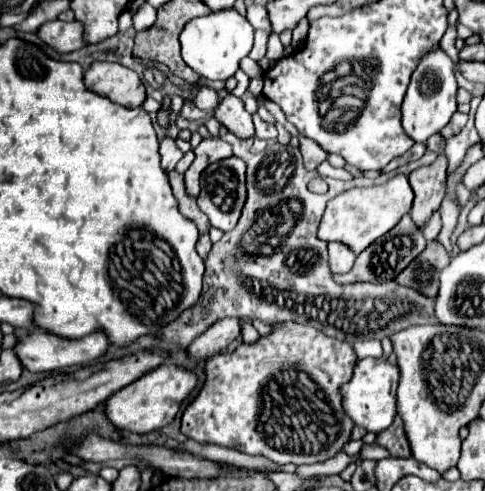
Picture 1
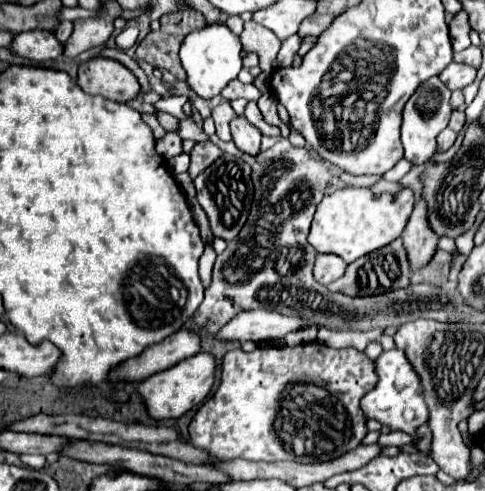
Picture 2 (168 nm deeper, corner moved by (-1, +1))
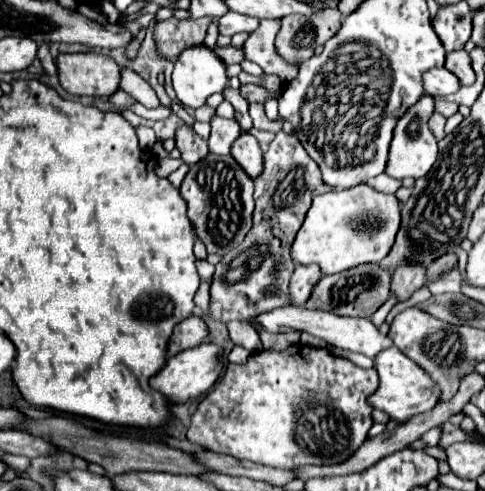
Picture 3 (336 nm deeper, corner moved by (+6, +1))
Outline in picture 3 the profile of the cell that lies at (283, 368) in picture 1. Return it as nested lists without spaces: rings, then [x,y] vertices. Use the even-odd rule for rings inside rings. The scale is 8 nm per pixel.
[[[292,345],[286,351],[260,351],[260,353],[250,355],[248,363],[244,363],[244,365],[230,363],[226,367],[224,377],[206,393],[206,397],[200,401],[196,413],[192,415],[192,425],[188,429],[188,441],[204,445],[208,451],[214,451],[214,453],[224,453],[224,455],[232,455],[236,459],[244,459],[244,461],[252,461],[252,463],[260,463],[260,465],[268,465],[268,467],[280,467],[280,469],[296,469],[296,467],[304,467],[304,465],[344,463],[368,439],[368,429],[374,423],[372,421],[372,405],[368,403],[368,397],[376,389],[378,389],[378,373],[374,369],[362,369],[348,359],[332,355],[328,349],[308,347],[308,361],[306,361],[306,355],[302,351],[302,345]]]

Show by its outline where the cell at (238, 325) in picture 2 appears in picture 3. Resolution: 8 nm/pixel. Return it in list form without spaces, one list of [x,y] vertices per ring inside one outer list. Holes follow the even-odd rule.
[[[280,307],[280,309],[274,309],[274,311],[268,311],[264,315],[258,315],[252,319],[254,323],[260,323],[266,331],[272,331],[272,333],[280,333],[280,331],[306,331],[310,335],[316,335],[320,339],[324,339],[326,343],[334,345],[334,347],[340,347],[340,349],[348,349],[352,353],[364,353],[366,357],[376,357],[380,351],[388,349],[392,345],[392,339],[388,335],[382,335],[378,331],[378,327],[370,321],[370,319],[364,319],[364,317],[338,317],[338,315],[332,315],[332,313],[326,313],[326,311],[312,311],[312,309],[306,309],[306,307]]]

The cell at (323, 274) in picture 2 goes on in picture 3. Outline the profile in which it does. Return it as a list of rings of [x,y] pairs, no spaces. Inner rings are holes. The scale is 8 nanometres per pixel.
[[[296,265],[290,279],[290,305],[304,305],[312,293],[314,283],[320,279],[318,267],[300,267]]]

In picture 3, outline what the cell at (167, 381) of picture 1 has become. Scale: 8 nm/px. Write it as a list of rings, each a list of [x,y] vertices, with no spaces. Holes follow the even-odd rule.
[[[204,341],[198,347],[186,349],[178,355],[170,357],[168,363],[164,365],[164,369],[158,375],[152,377],[150,385],[156,391],[160,391],[162,395],[166,395],[172,403],[190,403],[196,397],[204,395],[216,383],[216,379],[222,373],[222,367],[224,365],[222,365],[222,359],[220,359],[220,347],[210,343],[210,341]]]

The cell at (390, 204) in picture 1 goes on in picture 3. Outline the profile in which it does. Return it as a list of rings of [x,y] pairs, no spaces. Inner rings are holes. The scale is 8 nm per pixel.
[[[368,185],[316,195],[304,225],[292,243],[292,261],[300,265],[316,263],[322,275],[342,273],[362,263],[380,263],[394,245],[400,227],[400,201]]]

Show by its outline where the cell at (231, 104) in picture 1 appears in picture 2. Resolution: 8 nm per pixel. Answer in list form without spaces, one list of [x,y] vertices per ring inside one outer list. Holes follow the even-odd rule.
[[[237,117],[231,121],[231,135],[235,145],[247,153],[247,155],[257,155],[259,153],[259,145],[261,145],[261,131],[251,125],[247,119]]]

